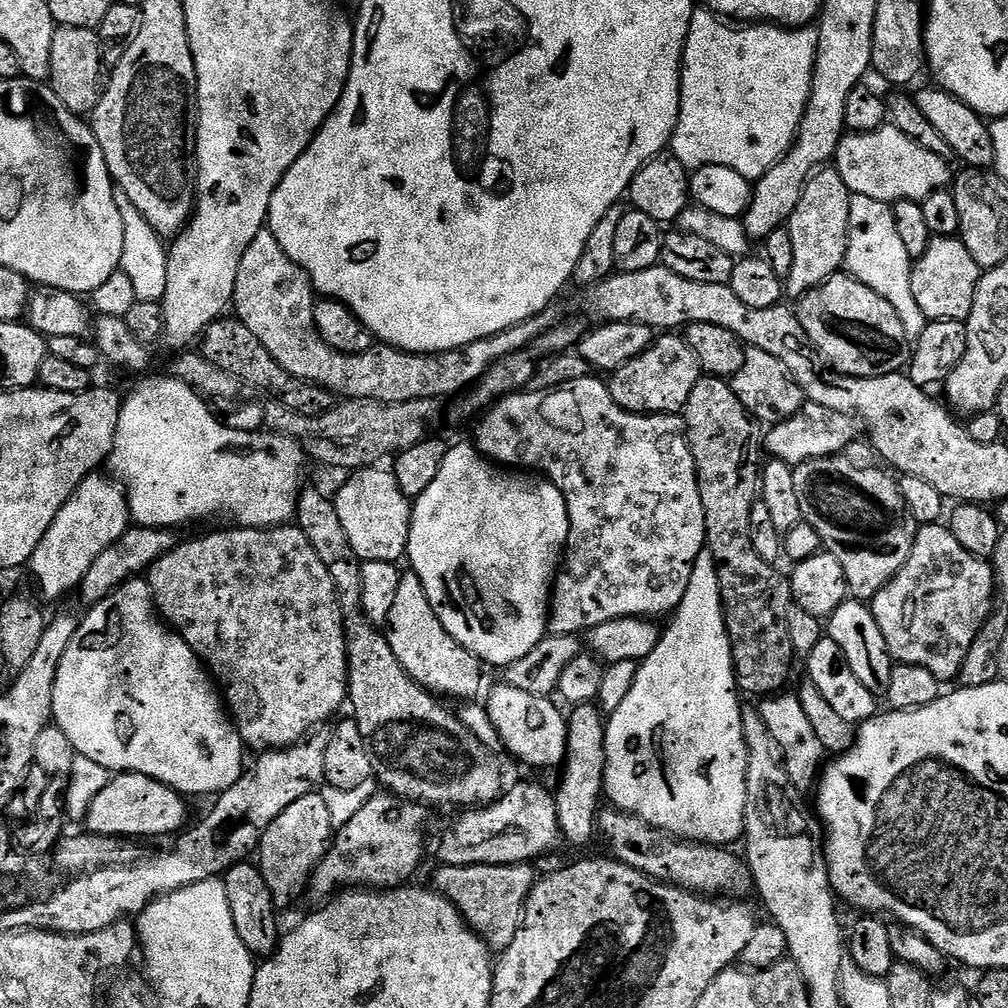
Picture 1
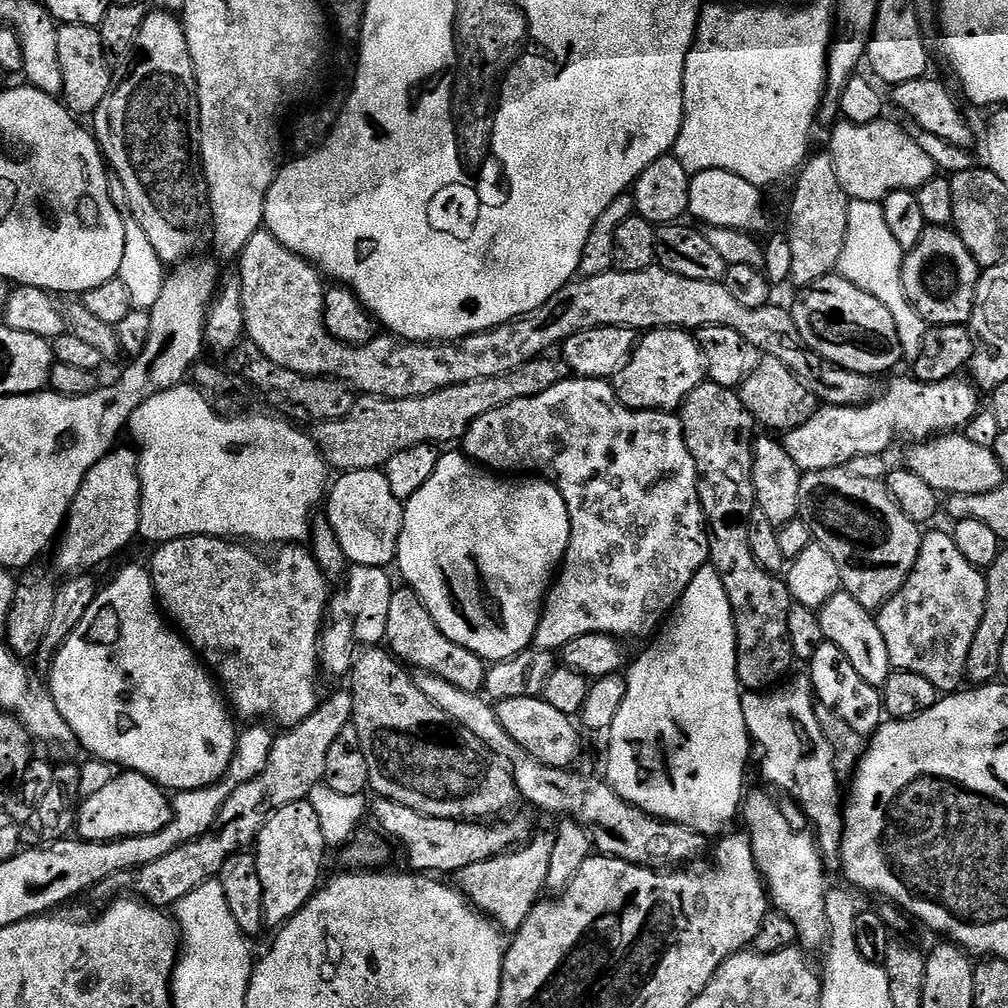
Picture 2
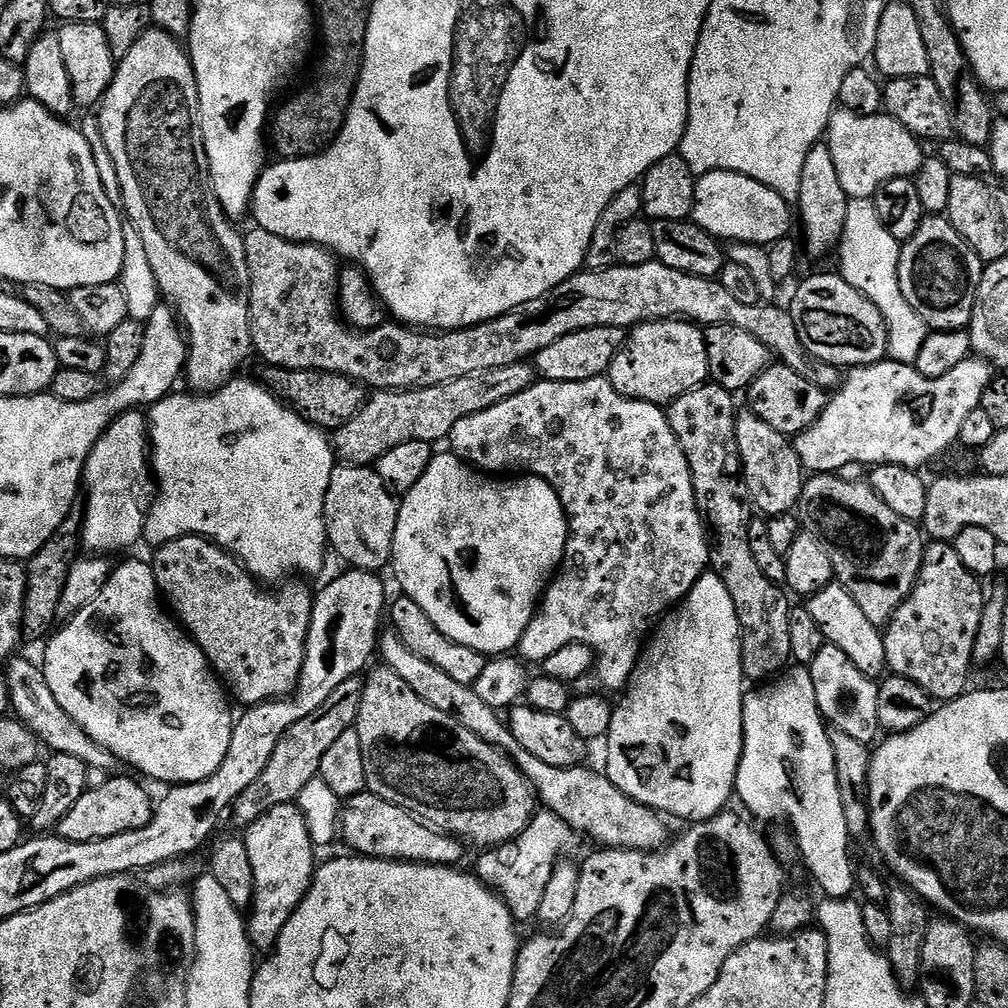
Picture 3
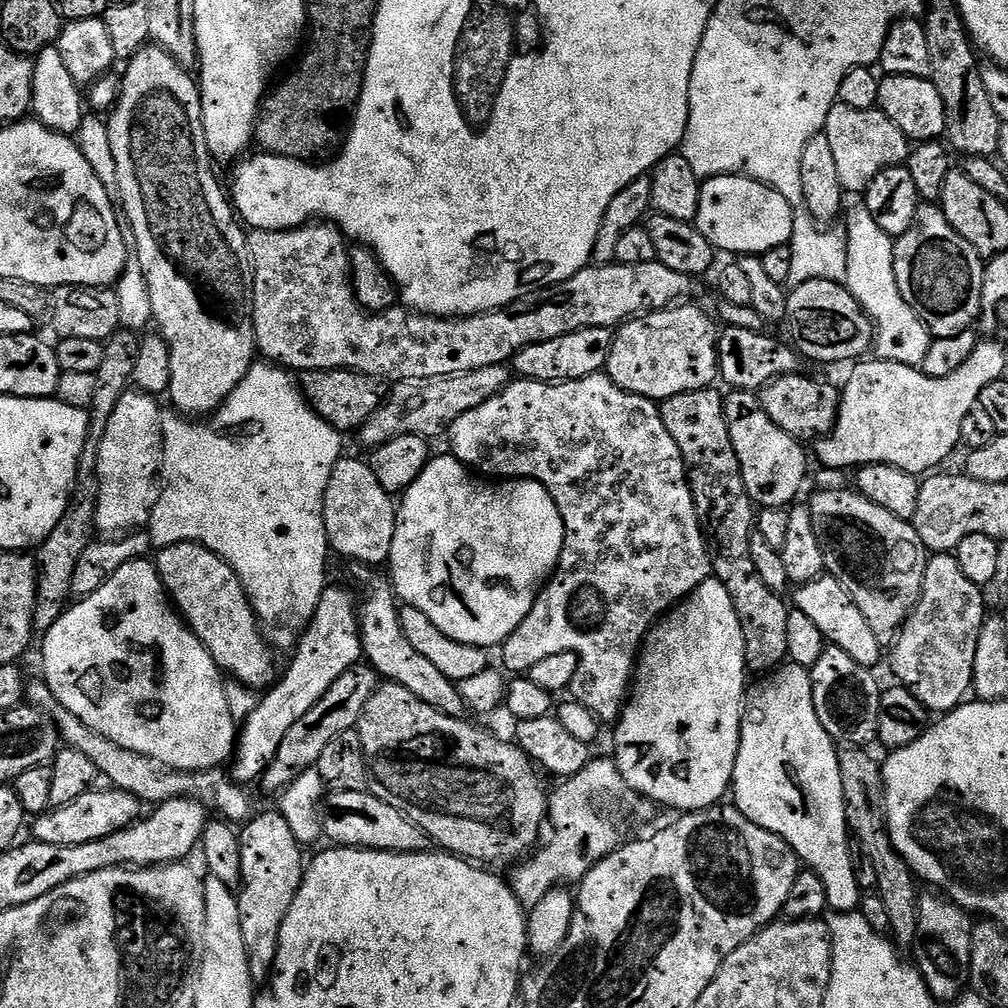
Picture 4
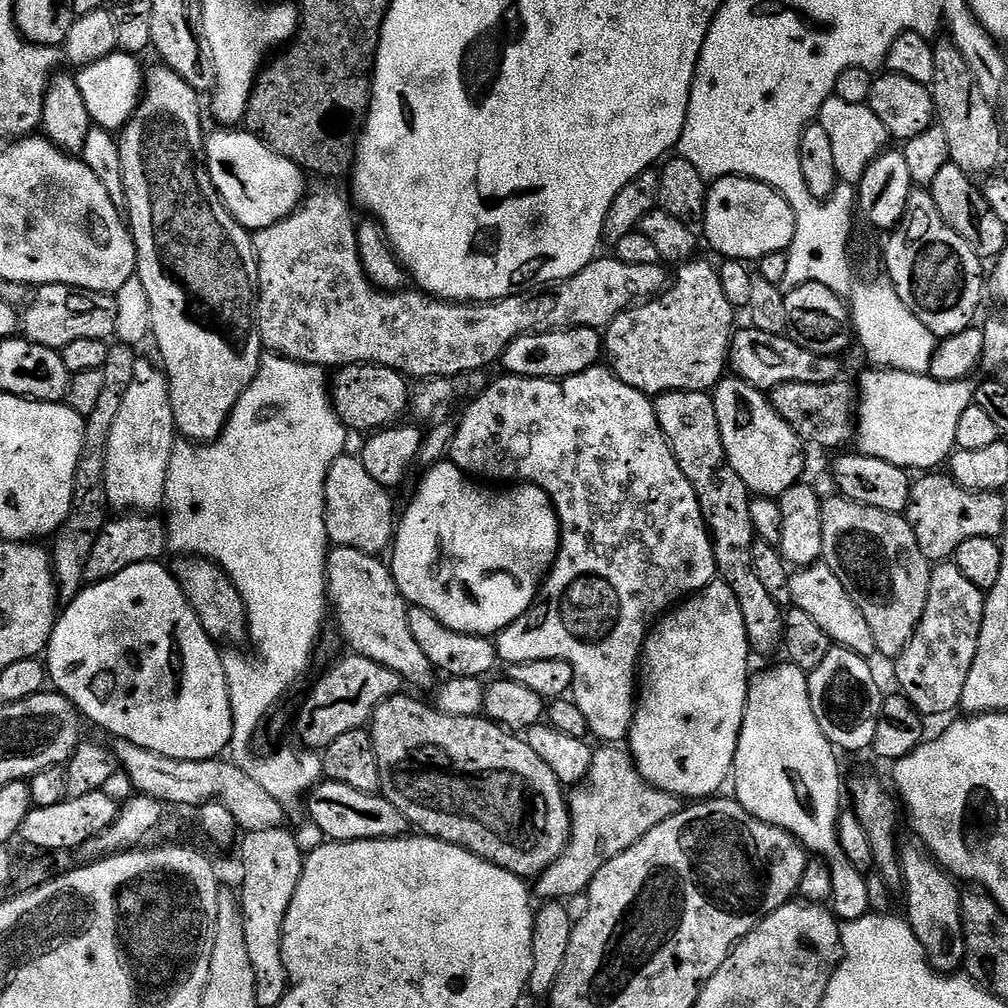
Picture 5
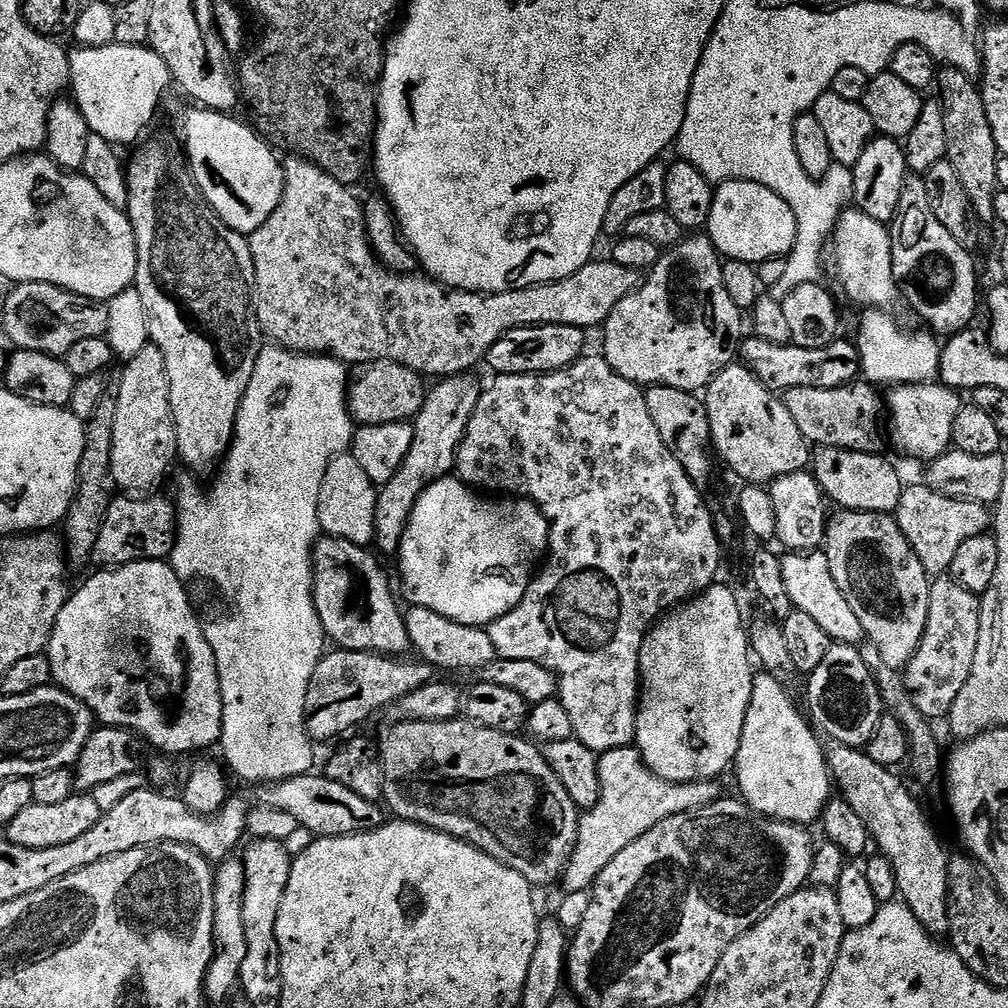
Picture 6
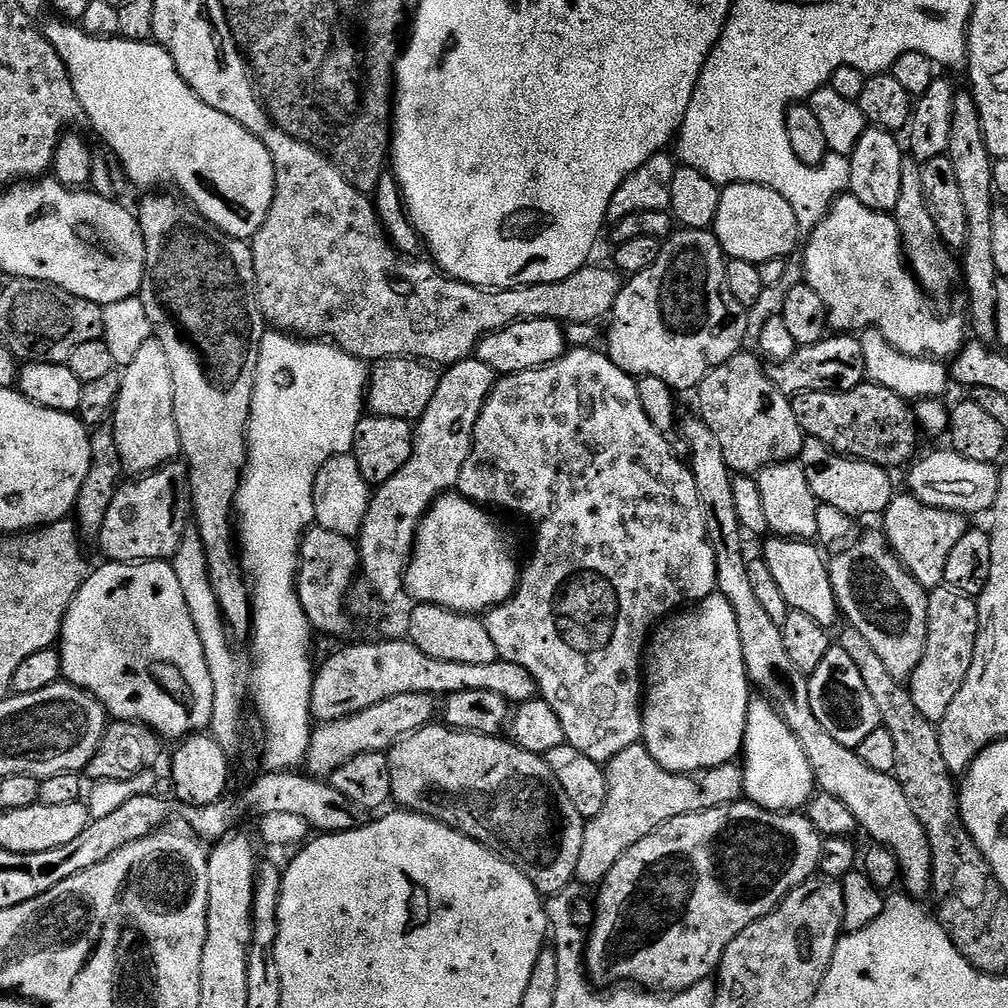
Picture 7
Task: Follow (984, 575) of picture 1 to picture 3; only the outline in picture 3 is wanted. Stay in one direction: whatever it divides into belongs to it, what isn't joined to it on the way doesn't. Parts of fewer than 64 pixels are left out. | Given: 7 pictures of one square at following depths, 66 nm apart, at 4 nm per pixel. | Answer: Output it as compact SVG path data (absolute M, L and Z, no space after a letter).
M932 542L924 549L924 557L922 558L922 566L920 573L916 579L916 585L910 590L910 594L902 602L902 606L898 606L898 610L894 610L894 614L888 619L886 627L883 629L884 645L886 646L886 662L888 668L893 673L902 678L910 678L910 682L918 682L918 686L922 686L922 690L926 690L926 694L932 696L936 702L951 702L958 697L964 695L968 684L968 671L974 668L972 662L972 647L974 646L974 638L978 638L978 622L982 618L982 610L986 599L985 589L980 589L981 581L974 574L970 574L970 570L966 570L966 566L962 566L962 561L958 559L955 547L948 542Z

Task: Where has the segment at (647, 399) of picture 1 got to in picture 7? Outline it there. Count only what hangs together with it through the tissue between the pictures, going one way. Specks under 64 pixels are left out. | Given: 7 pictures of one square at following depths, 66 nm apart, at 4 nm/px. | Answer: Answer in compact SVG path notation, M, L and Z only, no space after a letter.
M680 228L663 241L658 262L650 270L642 270L637 276L628 276L614 302L608 324L608 348L606 354L623 372L633 378L649 376L662 378L666 386L683 394L699 389L706 374L722 366L745 347L748 340L748 313L730 294L726 282L728 260L724 248L718 242L715 231L707 228Z

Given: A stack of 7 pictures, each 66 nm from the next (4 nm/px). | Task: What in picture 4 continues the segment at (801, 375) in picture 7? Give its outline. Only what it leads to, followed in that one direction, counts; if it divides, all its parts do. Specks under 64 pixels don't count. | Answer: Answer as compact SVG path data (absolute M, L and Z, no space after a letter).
M725 327L716 338L716 367L721 381L725 380L732 390L742 392L759 393L760 389L766 387L768 383L779 376L795 376L801 371L800 363L802 357L791 343L779 344L772 336L767 336L767 331L754 328L734 328Z

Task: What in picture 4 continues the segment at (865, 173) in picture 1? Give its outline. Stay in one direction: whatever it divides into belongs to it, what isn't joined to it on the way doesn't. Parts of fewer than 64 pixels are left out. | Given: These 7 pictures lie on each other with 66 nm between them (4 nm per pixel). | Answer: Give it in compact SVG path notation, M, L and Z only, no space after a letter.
M837 102L824 118L822 135L830 138L830 147L838 169L838 182L848 194L863 193L882 170L895 164L904 164L910 151L910 142L902 130L898 130L898 126L894 126L894 122L890 122L890 118L886 118L886 114L878 107L854 110L854 106Z

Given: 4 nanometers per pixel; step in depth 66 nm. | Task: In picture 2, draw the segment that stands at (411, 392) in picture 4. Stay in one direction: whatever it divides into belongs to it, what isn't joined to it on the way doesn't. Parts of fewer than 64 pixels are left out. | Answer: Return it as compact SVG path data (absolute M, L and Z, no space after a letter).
M552 358L531 360L518 366L518 370L510 370L501 376L462 382L418 398L391 400L361 395L353 403L350 414L334 422L315 425L310 435L333 469L340 468L336 470L341 473L367 468L380 470L386 462L390 462L390 458L394 458L394 454L402 454L402 450L410 450L410 446L441 446L451 440L459 441L465 428L482 418L482 414L490 414L490 410L498 406L518 402L518 398L534 398L534 394L542 394L542 390L550 390L550 386L569 379L567 364L548 359Z

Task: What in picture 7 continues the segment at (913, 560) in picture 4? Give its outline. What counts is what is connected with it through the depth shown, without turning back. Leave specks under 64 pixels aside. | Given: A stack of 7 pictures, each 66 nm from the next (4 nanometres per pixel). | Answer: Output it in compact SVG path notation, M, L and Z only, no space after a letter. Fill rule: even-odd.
M883 531L857 535L828 565L830 582L843 619L874 646L886 670L906 682L922 662L928 637L928 592L905 568L888 544ZM845 551L845 552L844 552ZM848 619L848 620L847 620Z

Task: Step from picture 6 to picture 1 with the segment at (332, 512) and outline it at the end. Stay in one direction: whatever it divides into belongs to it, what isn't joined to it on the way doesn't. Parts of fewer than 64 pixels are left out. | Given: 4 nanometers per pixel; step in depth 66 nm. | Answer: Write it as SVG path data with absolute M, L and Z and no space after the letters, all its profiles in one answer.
M384 466L362 468L349 476L352 477L334 495L334 503L346 538L350 538L350 546L354 546L354 554L358 554L361 561L403 561L408 550L413 501L402 494L395 475Z

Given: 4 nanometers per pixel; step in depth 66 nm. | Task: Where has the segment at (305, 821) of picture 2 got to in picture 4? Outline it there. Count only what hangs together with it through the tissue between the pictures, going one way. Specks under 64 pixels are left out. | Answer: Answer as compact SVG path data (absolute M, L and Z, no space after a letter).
M279 810L253 815L239 833L242 878L238 889L238 914L242 922L242 942L246 942L252 983L264 986L276 962L282 922L286 922L286 914L290 914L290 905L304 881L306 855L305 849L294 838L294 830L290 830L290 822L286 822Z

